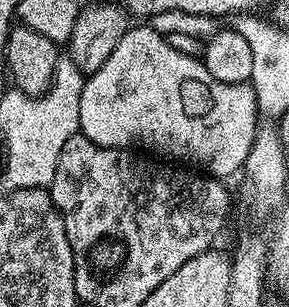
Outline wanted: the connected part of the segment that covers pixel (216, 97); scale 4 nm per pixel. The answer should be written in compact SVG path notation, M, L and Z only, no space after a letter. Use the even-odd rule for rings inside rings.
M151 26L129 27L102 70L85 79L82 102L78 102L79 135L107 148L147 150L157 157L195 166L209 176L237 175L250 154L258 127L251 83L218 82L206 70L203 59L195 60L172 44Z

